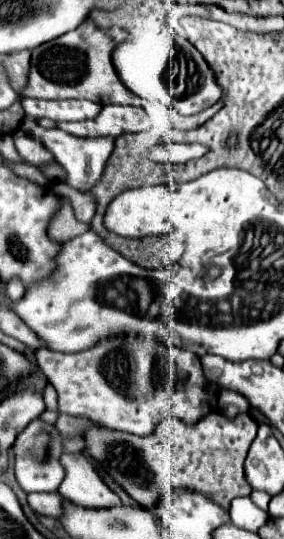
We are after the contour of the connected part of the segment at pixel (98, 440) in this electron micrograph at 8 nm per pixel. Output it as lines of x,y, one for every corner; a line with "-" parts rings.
212,411
192,427
178,419
166,419
150,437
126,435
106,427
92,427
92,431
88,431
86,451
142,507
152,507
158,503
162,497
162,487
172,485
204,491
228,509
232,499
252,493
252,487
248,487
248,481
244,481
244,459
256,431
258,423
250,413
228,419
220,411

